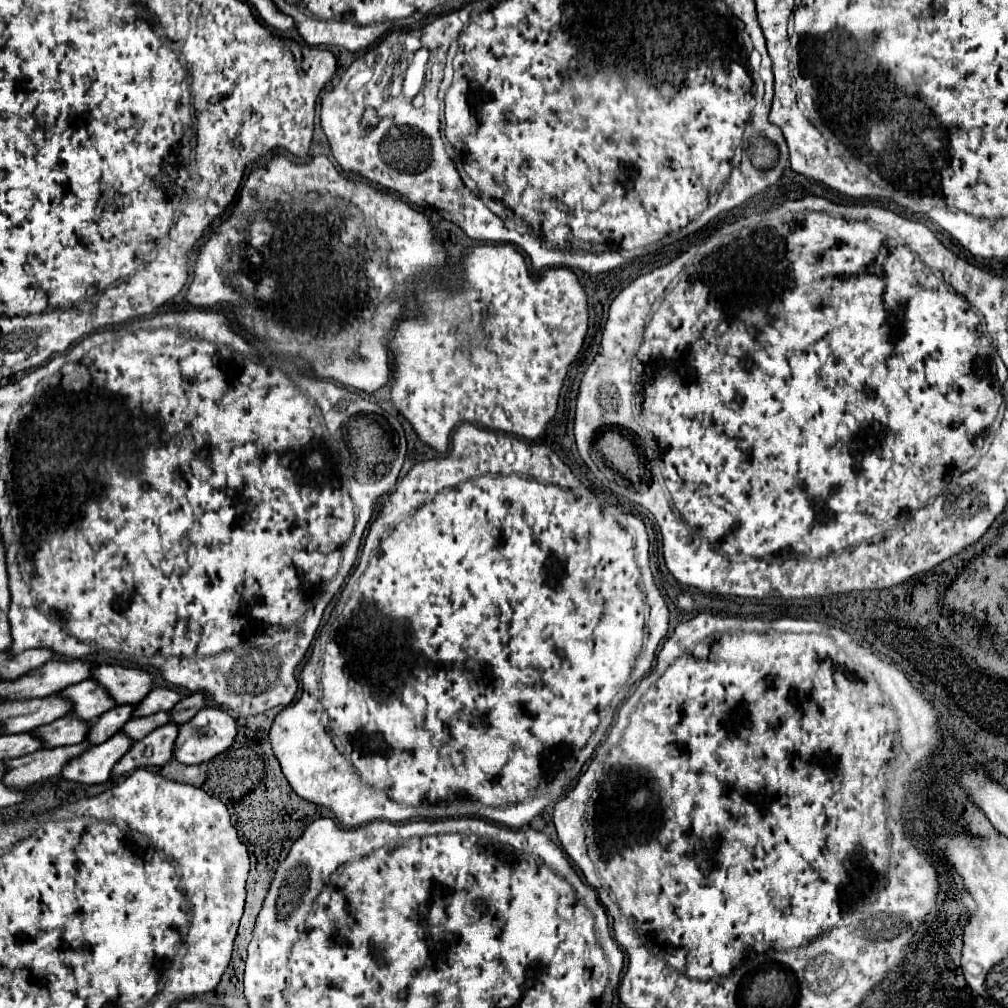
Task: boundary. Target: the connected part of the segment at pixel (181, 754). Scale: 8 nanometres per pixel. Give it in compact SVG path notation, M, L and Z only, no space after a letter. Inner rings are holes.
M202 708L192 720L178 726L174 758L182 764L200 764L228 750L236 736L236 720L220 708Z

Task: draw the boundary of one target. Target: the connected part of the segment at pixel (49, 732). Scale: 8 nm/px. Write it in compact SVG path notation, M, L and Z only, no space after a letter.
M64 716L48 726L40 726L32 730L30 734L40 734L40 738L44 738L44 748L70 746L70 744L86 740L88 726L90 726L88 722L82 722L76 716Z

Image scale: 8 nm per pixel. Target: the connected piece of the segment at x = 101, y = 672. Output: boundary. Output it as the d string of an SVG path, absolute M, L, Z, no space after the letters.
M94 666L92 680L102 684L118 706L138 704L152 688L152 676L148 672L122 666Z

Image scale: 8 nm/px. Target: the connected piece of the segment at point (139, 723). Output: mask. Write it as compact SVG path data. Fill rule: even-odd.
M158 712L158 714L152 714L152 716L146 716L146 718L130 718L128 724L124 724L124 728L120 730L122 734L126 734L128 738L132 740L142 740L146 734L150 734L156 726L164 726L168 724L170 718L168 718L168 712Z

